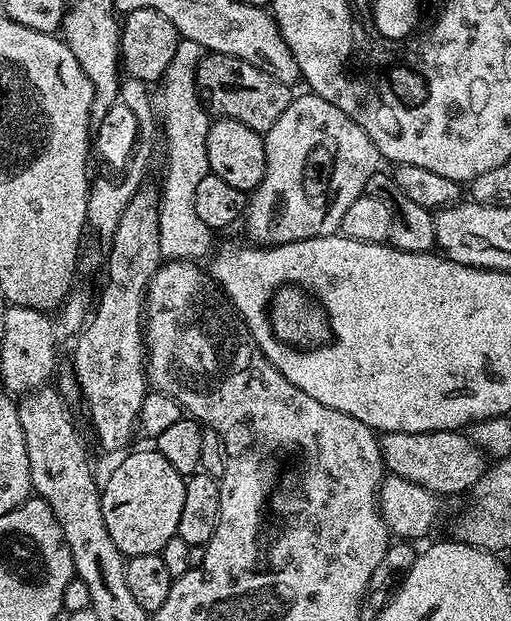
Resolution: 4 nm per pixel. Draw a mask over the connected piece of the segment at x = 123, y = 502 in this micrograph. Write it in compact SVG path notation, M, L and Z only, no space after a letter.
M156 448L137 449L134 453L126 452L121 462L109 473L109 478L103 481L101 489L101 510L103 523L107 523L107 531L111 539L115 539L115 547L124 553L126 558L135 555L151 555L160 553L167 539L177 536L179 514L183 511L183 495L185 494L186 478Z

